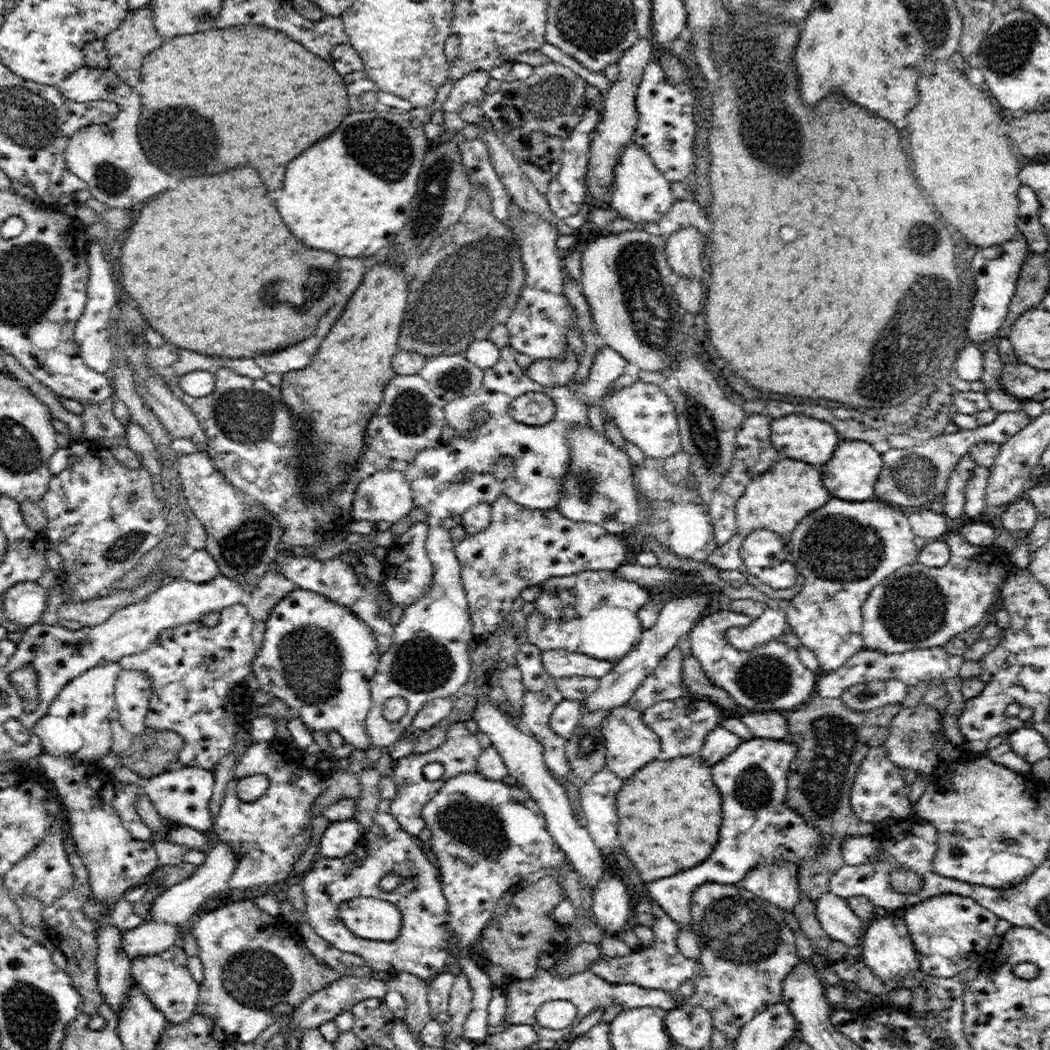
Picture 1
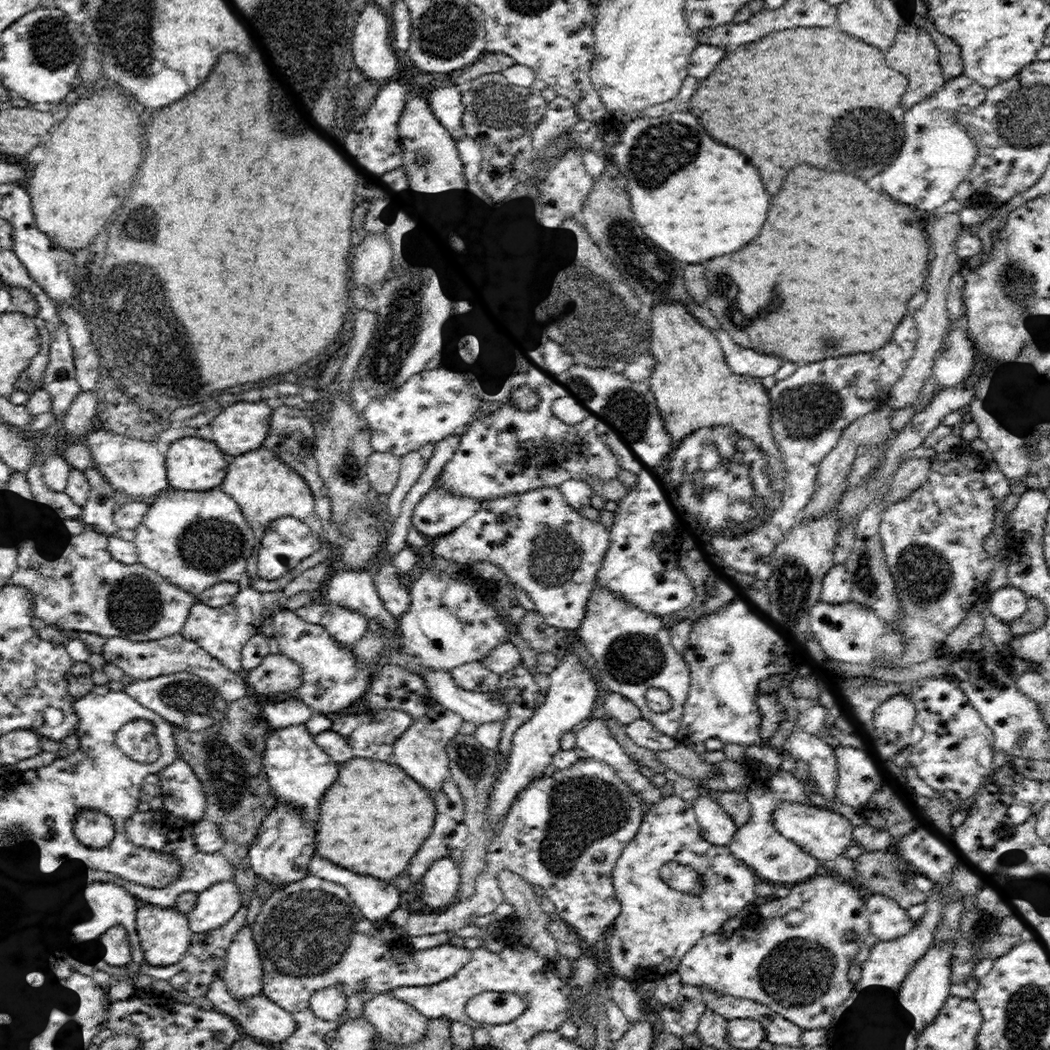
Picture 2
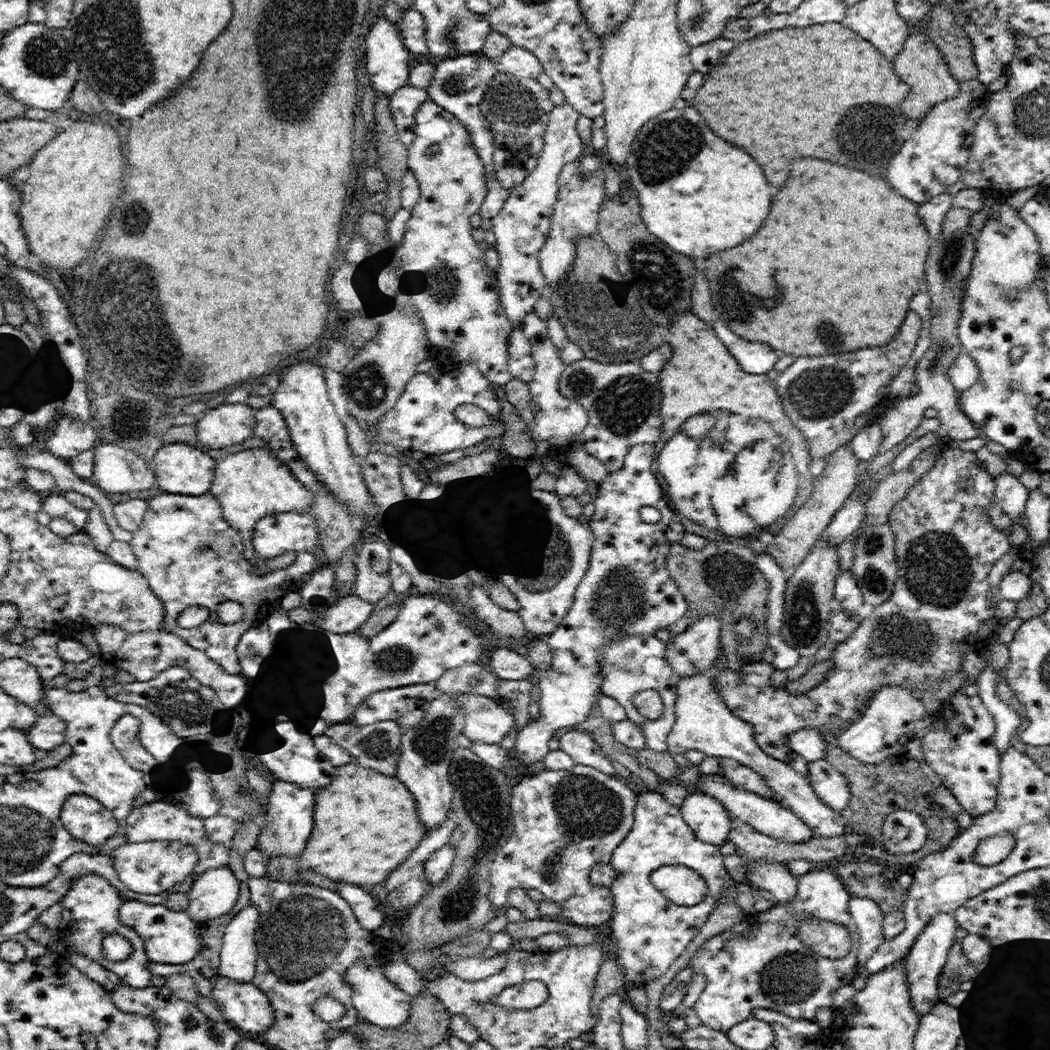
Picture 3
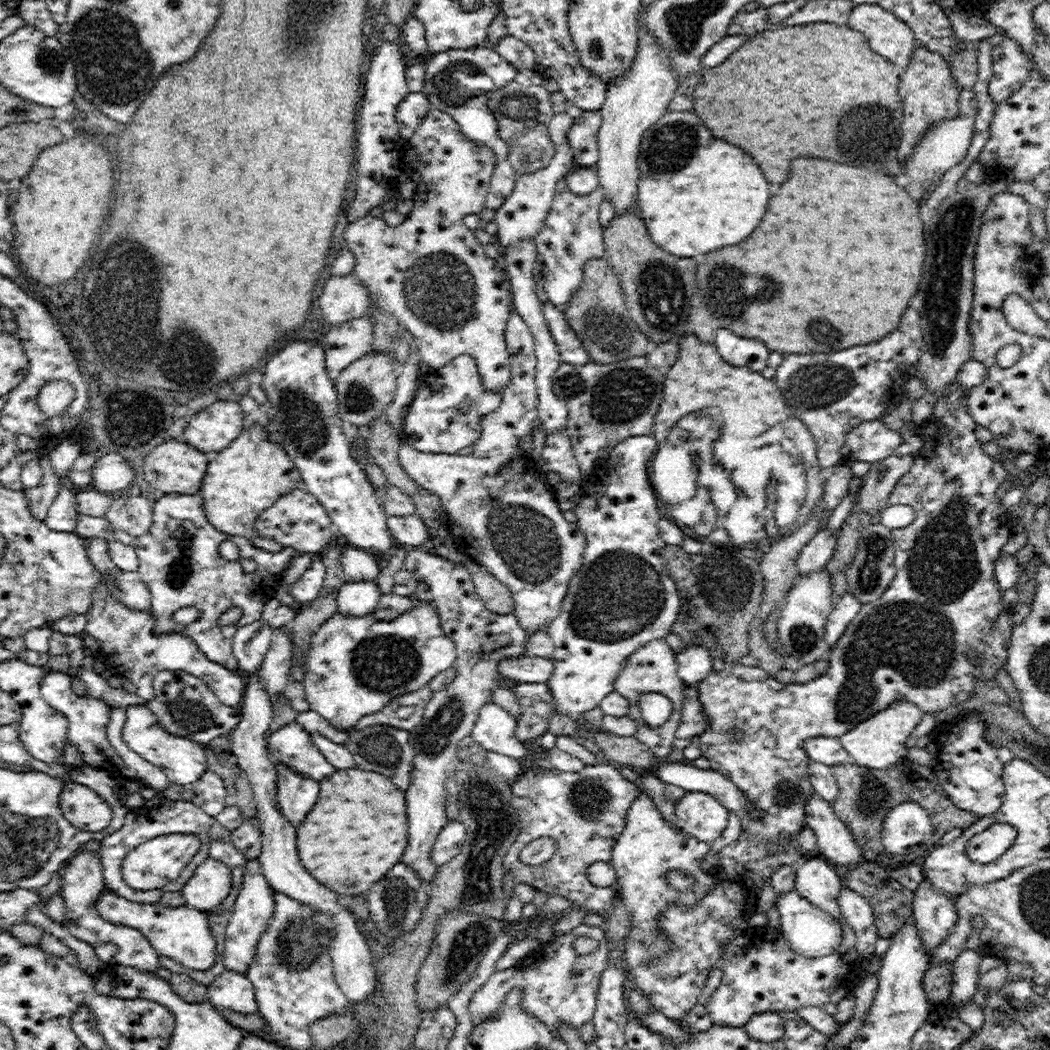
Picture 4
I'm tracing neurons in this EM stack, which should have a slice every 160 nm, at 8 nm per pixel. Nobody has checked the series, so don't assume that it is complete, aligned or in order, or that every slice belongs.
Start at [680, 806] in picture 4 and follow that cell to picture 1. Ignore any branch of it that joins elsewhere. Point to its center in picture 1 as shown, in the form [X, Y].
[339, 839]

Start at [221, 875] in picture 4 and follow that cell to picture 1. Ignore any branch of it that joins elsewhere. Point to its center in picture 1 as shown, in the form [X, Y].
[838, 923]

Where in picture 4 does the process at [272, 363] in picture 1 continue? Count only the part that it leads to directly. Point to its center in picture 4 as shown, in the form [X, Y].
[746, 353]

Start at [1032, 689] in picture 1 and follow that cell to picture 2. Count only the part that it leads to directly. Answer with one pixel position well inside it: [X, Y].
[6, 679]

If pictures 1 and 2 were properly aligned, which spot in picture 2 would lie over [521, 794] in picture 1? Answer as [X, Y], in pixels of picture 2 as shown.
[533, 790]

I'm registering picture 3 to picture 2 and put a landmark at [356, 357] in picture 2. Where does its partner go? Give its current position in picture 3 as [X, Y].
[348, 364]

